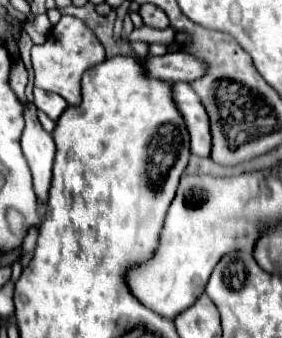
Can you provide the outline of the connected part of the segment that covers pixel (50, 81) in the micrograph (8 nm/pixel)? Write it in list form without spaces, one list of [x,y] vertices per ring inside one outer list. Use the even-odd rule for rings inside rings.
[[[61,16],[59,24],[53,26],[49,38],[41,46],[32,46],[31,61],[34,69],[34,87],[57,92],[69,104],[81,102],[81,76],[87,68],[105,60],[105,48],[99,38],[75,16]]]

